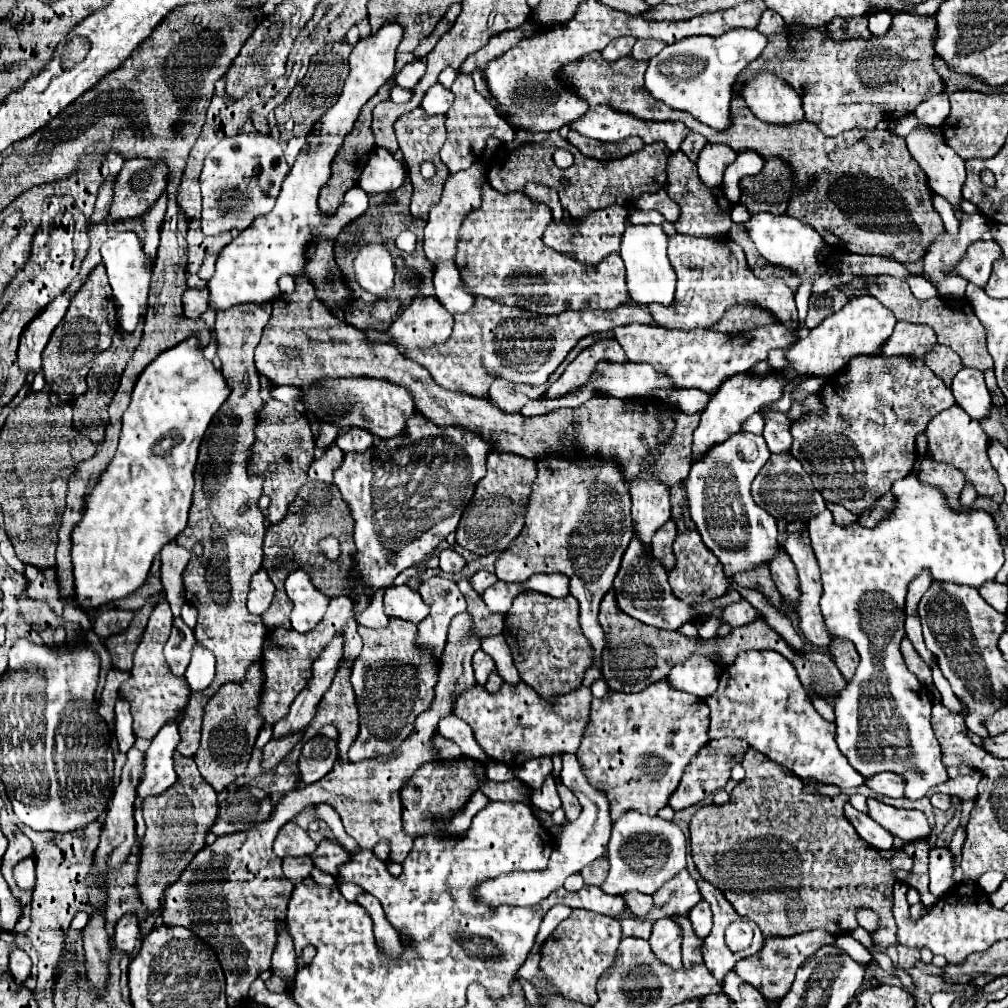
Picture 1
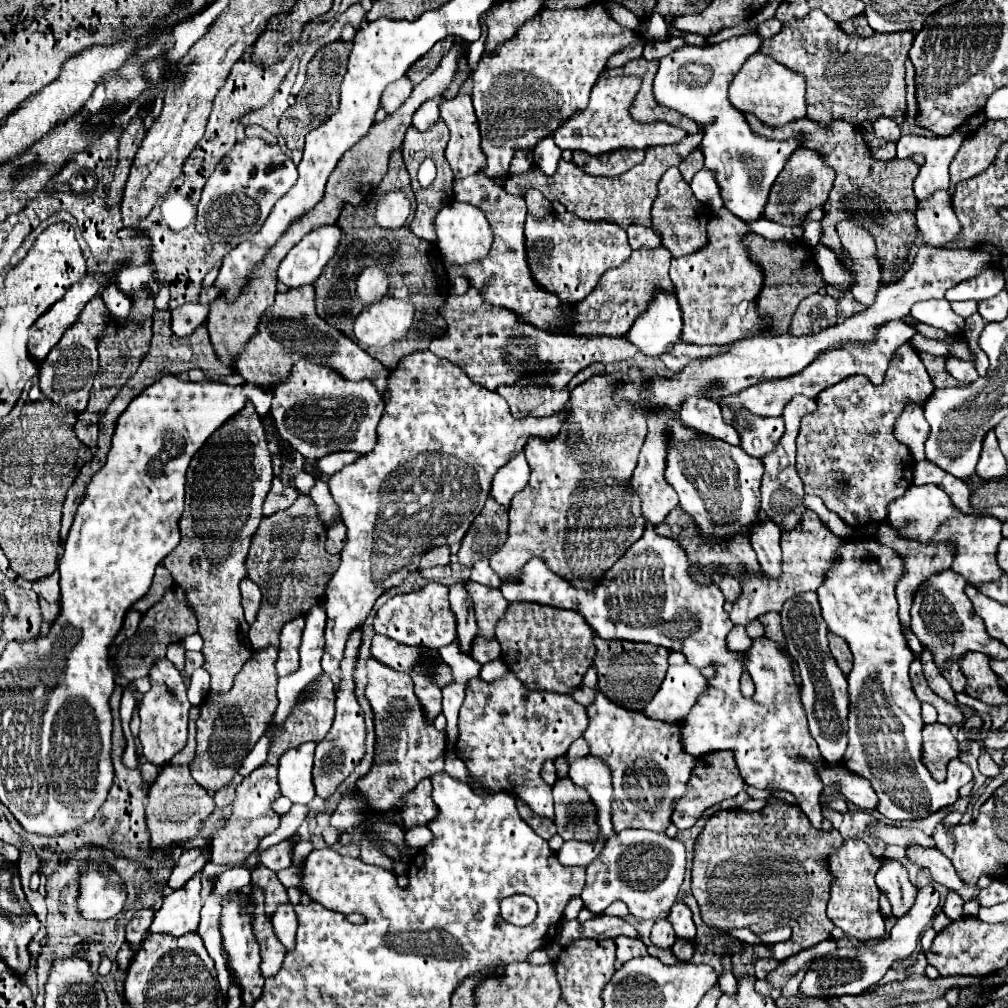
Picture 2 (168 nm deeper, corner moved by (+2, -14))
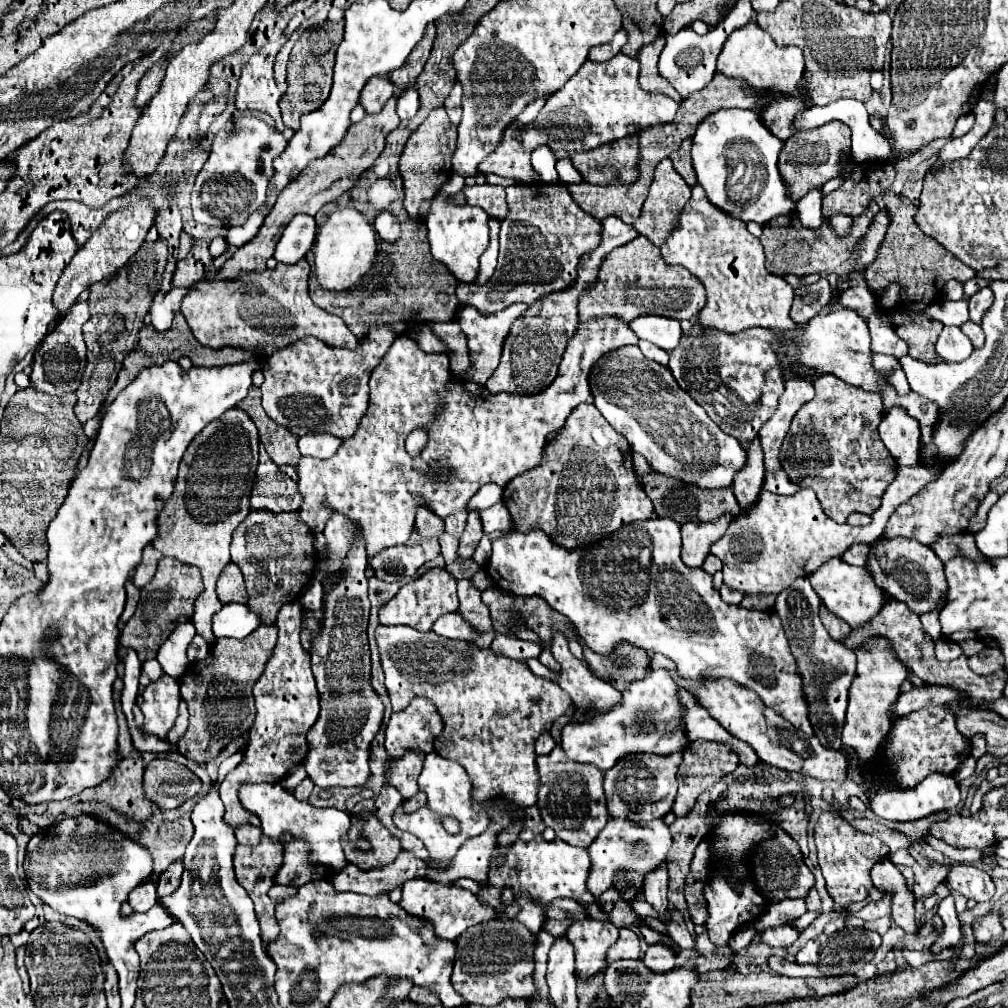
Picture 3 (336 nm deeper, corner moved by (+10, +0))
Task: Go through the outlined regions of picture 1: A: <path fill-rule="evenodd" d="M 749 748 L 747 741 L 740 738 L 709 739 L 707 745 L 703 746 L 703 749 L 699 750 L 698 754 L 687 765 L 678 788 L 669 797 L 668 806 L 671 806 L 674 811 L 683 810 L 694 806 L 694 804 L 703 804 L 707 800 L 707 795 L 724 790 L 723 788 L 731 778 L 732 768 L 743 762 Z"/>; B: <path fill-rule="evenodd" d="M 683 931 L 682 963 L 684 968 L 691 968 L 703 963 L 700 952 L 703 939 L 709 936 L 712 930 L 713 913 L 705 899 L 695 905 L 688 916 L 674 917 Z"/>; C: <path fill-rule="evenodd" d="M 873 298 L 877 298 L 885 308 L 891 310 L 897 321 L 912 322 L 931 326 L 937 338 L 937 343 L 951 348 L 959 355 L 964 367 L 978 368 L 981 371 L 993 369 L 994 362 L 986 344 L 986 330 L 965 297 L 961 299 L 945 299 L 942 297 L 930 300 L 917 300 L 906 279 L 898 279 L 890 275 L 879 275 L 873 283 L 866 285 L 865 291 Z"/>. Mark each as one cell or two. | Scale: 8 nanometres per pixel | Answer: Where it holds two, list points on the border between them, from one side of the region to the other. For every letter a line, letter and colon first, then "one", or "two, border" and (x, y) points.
A: one
B: two, border (688, 916), (687, 919), (690, 922), (692, 931), (702, 939)
C: one

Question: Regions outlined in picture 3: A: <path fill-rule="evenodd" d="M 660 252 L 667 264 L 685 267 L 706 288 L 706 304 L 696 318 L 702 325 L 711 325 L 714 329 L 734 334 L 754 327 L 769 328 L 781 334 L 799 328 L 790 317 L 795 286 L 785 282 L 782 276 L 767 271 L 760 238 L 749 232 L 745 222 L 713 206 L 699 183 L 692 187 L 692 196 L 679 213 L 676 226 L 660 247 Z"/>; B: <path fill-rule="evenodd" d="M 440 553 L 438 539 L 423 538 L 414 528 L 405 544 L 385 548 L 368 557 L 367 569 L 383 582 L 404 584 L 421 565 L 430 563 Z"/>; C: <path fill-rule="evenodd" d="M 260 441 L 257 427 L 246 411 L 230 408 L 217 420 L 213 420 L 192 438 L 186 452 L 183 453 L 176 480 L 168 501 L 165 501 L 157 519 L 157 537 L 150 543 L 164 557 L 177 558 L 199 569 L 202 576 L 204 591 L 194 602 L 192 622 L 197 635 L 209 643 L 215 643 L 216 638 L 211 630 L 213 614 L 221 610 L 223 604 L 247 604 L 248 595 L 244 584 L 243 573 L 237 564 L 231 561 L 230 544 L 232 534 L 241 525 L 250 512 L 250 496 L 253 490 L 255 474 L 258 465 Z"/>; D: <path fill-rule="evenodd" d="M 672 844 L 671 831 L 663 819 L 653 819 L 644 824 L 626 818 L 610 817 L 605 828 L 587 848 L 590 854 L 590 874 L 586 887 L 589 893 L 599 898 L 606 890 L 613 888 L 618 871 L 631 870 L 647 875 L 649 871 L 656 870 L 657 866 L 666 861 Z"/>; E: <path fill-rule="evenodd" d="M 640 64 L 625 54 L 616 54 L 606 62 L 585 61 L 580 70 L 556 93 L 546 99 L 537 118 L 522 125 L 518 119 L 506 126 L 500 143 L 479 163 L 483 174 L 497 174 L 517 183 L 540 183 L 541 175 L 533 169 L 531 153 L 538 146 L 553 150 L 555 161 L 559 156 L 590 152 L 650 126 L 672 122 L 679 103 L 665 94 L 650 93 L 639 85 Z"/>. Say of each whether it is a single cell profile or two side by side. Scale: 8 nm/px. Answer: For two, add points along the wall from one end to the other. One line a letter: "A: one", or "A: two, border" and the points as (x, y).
A: one
B: one
C: two, border (231, 561), (220, 572), (215, 584), (216, 598), (222, 604)
D: one
E: one

